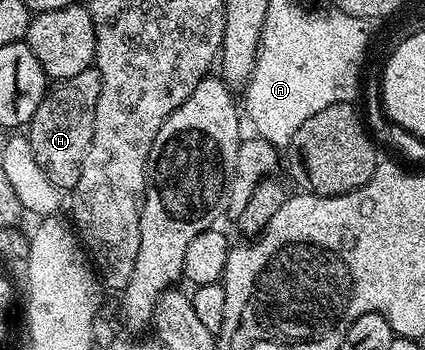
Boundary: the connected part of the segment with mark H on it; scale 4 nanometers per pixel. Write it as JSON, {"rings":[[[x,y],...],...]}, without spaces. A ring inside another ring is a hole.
{"rings":[[[95,66],[82,70],[82,74],[74,74],[74,78],[55,81],[45,92],[38,110],[34,110],[34,118],[26,126],[30,150],[34,150],[34,158],[38,161],[38,166],[42,166],[42,174],[46,174],[46,178],[50,178],[50,182],[54,182],[54,186],[62,190],[76,188],[78,178],[82,178],[82,162],[86,162],[86,150],[90,150],[90,142],[94,134],[94,114],[101,90],[102,82]]]}

